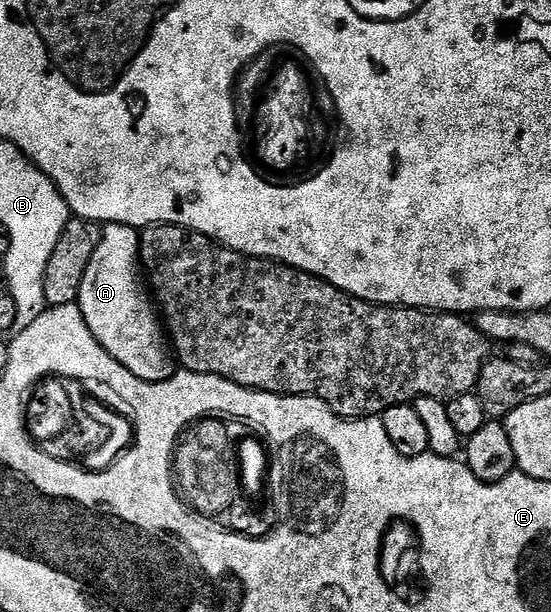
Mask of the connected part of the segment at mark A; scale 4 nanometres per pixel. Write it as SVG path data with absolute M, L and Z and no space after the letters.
M121 223L104 227L102 241L98 241L98 249L94 249L90 265L86 265L78 302L86 325L90 325L90 333L94 333L102 349L106 349L114 361L126 365L134 377L161 383L175 376L178 363L165 324L142 278L140 231L137 228Z

